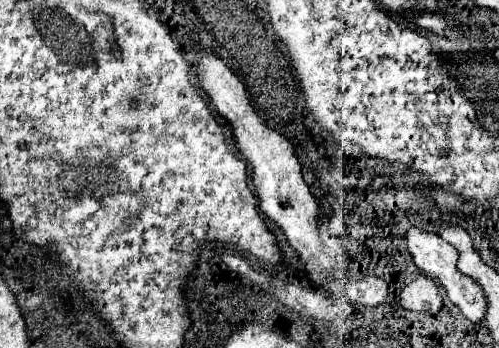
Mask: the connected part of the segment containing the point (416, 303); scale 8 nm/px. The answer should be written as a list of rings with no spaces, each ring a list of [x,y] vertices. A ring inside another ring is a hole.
[[[421,273],[413,275],[411,281],[401,285],[397,299],[403,309],[411,309],[411,311],[437,313],[441,309],[441,295],[437,285]]]

